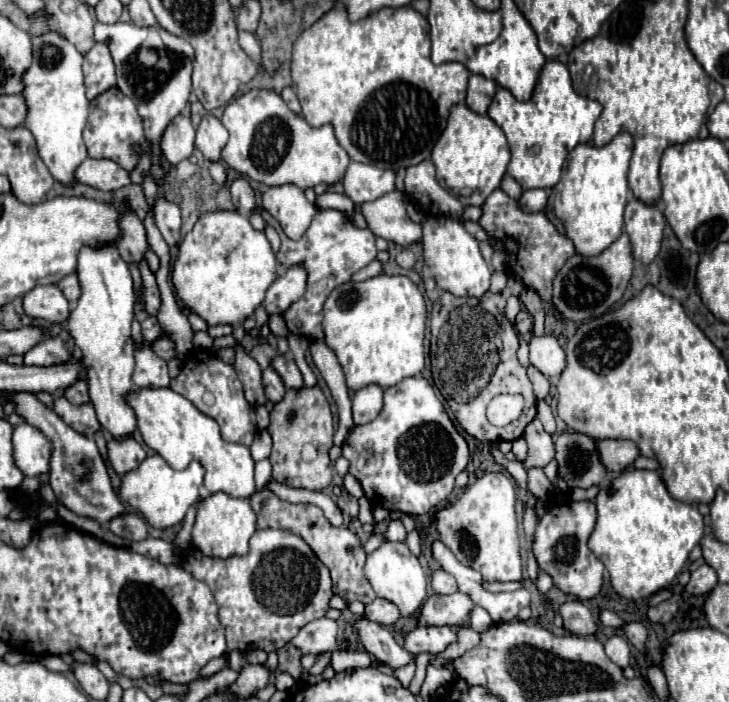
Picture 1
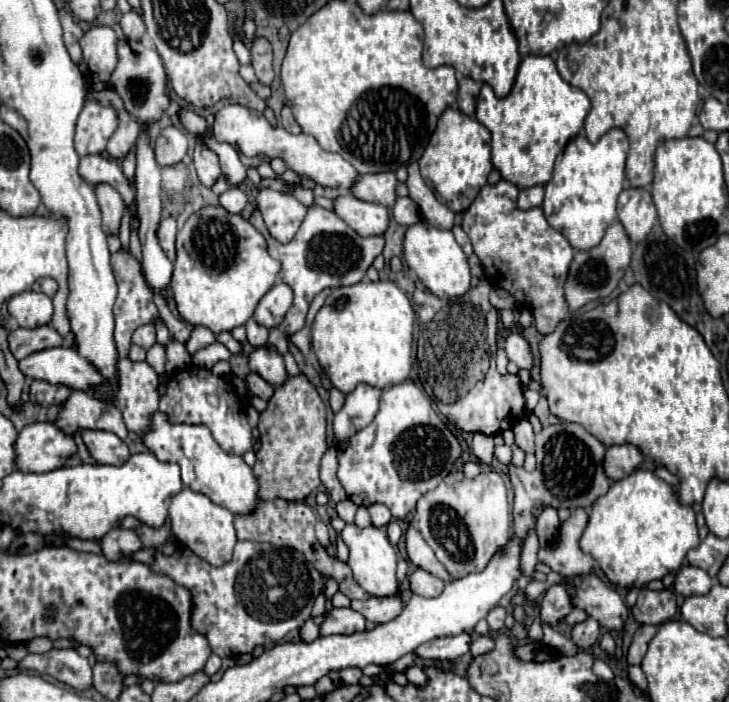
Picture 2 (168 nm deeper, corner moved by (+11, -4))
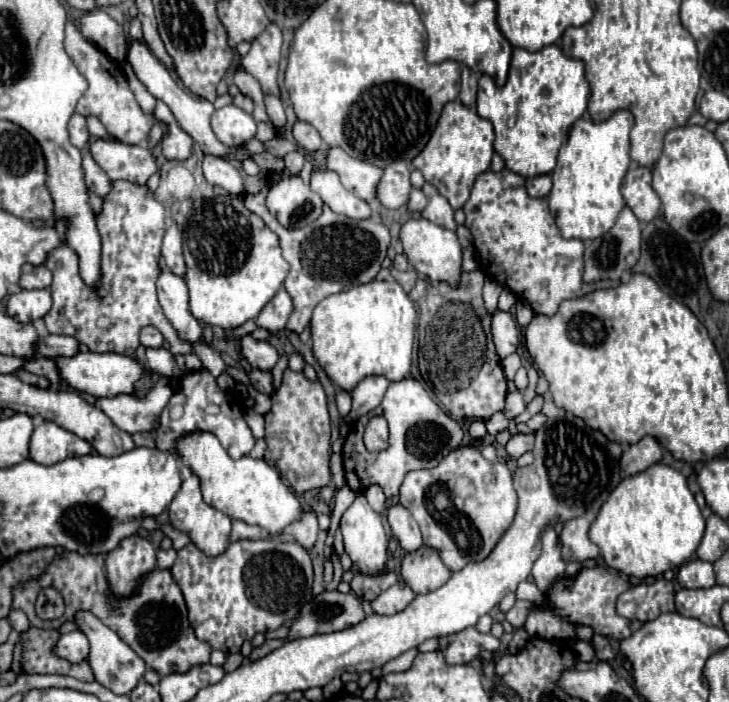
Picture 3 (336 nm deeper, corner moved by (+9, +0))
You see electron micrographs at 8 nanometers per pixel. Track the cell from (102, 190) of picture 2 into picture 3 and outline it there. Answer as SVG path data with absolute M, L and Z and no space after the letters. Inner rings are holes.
M89 152L83 154L83 170L85 170L85 182L89 186L89 190L93 194L97 194L99 198L105 198L111 192L111 180L109 176L95 164L95 160L91 160Z

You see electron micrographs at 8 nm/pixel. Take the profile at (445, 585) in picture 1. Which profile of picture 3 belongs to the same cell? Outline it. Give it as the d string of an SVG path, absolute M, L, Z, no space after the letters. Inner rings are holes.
M423 546L411 554L405 554L401 578L415 594L427 594L441 588L451 578L451 570L445 568L439 552Z

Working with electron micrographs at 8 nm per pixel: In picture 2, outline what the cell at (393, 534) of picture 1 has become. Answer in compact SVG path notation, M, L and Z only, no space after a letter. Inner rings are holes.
M375 502L367 510L369 510L369 516L371 516L373 526L387 526L393 520L393 516L391 516L391 512L389 512L389 508L385 504L377 504Z

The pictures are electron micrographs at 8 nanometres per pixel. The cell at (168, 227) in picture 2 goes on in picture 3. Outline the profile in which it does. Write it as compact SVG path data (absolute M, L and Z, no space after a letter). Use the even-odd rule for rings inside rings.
M171 224L165 230L161 256L163 256L165 266L171 272L175 272L179 276L185 276L185 262L183 262L183 252L181 252L181 232L179 232L179 228L175 224Z

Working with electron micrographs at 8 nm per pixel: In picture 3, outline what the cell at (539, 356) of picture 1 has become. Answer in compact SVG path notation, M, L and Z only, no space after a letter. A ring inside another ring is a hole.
M497 310L493 314L493 340L497 346L497 354L499 358L507 358L509 354L517 352L519 346L519 332L517 332L517 324L513 320L513 316L509 312L501 312Z

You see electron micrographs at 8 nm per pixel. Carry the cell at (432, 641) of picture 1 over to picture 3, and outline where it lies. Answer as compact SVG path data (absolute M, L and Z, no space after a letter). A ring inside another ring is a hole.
M465 628L457 634L441 636L439 650L445 654L449 664L467 664L479 658L481 650L495 652L499 648L499 640L491 634L481 634L475 628Z

